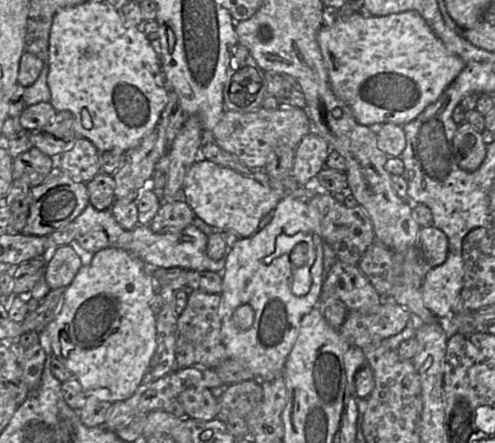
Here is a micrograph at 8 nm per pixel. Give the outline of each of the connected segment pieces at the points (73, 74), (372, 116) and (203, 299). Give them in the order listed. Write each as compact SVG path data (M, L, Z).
M88 1L76 6L64 8L53 16L48 47L47 63L49 72L47 75L47 86L50 92L49 103L57 111L68 111L72 115L72 130L76 136L88 139L99 152L109 151L113 148L120 148L124 152L136 147L141 140L147 136L157 125L163 109L168 100L168 86L164 72L161 67L161 60L157 52L151 46L150 41L142 32L142 27L136 27L127 23L121 16L120 11L115 10L106 1Z
M413 10L386 16L353 13L335 17L334 12L327 12L317 42L334 94L350 107L356 121L367 127L378 123L403 126L414 121L439 99L465 67L464 61L449 52L421 15Z
M196 290L190 291L188 294L187 305L177 320L176 369L192 367L195 364L215 368L229 358L221 338L220 300L220 294Z

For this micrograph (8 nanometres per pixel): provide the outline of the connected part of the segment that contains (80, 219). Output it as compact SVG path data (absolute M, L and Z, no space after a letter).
M88 204L74 219L74 240L69 244L92 255L104 248L123 249L140 259L149 268L179 267L194 271L215 271L221 273L225 266L225 257L212 260L206 252L208 236L193 225L177 232L155 233L149 225L138 224L133 229L122 228L114 219L110 210L96 210Z

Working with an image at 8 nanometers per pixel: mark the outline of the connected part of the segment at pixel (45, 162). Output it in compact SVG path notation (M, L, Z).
M35 147L13 158L13 178L30 188L40 185L55 165L55 159Z

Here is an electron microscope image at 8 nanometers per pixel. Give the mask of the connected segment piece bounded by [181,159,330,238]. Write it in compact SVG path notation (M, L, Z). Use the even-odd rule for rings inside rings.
M204 159L196 160L187 171L181 189L181 200L184 200L194 214L212 226L215 231L230 230L236 232L241 238L247 238L259 230L262 217L273 211L283 198L291 196L302 201L309 201L322 194L330 193L319 185L318 180L300 186L293 192L277 192L268 185L263 185L240 172Z

